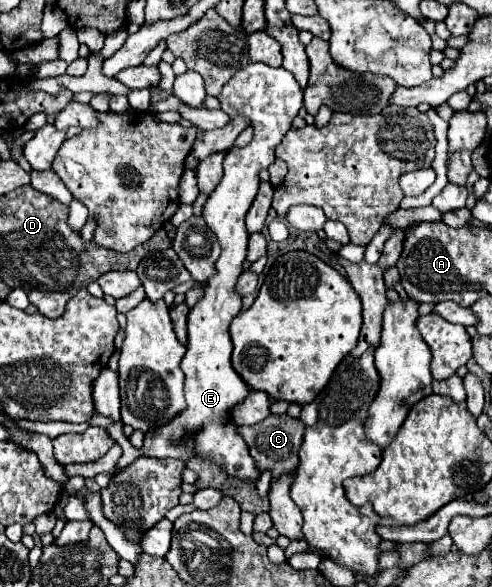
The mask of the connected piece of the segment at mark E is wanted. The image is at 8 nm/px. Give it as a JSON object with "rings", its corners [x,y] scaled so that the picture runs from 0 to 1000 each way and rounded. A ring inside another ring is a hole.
{"rings":[[[506,109],[486,119],[449,153],[445,160],[449,187],[465,198],[502,198],[514,208],[514,242],[498,252],[470,252],[457,269],[453,307],[429,327],[413,371],[421,385],[437,395],[441,412],[449,419],[449,436],[437,446],[437,470],[429,470],[417,484],[417,504],[384,528],[384,583],[380,603],[368,617],[368,630],[376,634],[376,681],[380,698],[348,716],[339,726],[323,733],[307,733],[295,743],[291,763],[274,767],[274,777],[291,770],[291,777],[311,780],[368,780],[380,784],[388,773],[404,773],[409,780],[429,780],[437,790],[457,797],[470,811],[482,814],[526,814],[518,801],[518,787],[502,770],[502,756],[478,736],[482,726],[465,719],[470,692],[498,681],[510,668],[502,654],[486,644],[486,637],[470,624],[470,572],[465,552],[490,532],[494,508],[478,497],[478,484],[486,467],[494,463],[494,446],[502,440],[502,388],[498,365],[518,341],[518,327],[526,320],[526,290],[543,286],[559,273],[559,249],[591,218],[596,201],[616,181],[616,153],[591,129],[591,123],[575,116],[551,116],[543,109]],[[372,729],[400,729],[392,743],[380,743]],[[315,743],[315,746],[311,746]],[[380,750],[380,753],[368,753]]]}

